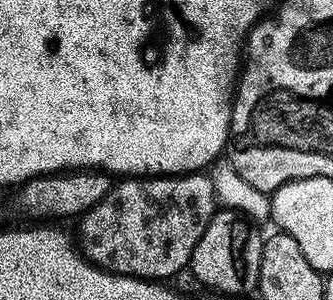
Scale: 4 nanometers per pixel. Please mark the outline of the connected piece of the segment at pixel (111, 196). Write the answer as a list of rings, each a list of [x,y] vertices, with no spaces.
[[[208,172],[182,173],[176,177],[131,177],[114,184],[91,211],[87,211],[76,222],[75,244],[83,256],[108,273],[124,277],[139,277],[143,281],[160,282],[161,277],[173,277],[180,269],[189,269],[189,260],[195,251],[195,243],[203,239],[207,223],[211,223],[217,212],[217,187]]]

